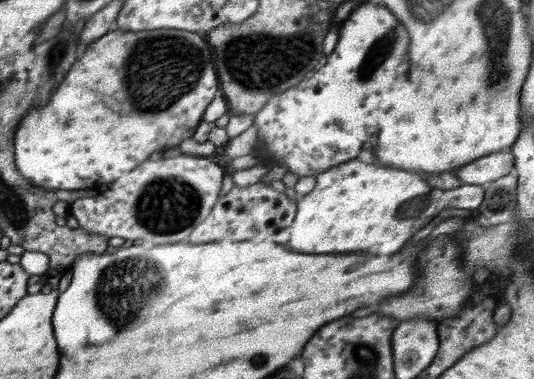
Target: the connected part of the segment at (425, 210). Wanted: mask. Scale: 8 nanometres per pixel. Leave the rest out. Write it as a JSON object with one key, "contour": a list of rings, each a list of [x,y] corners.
{"contour":[[[350,160],[344,165],[315,176],[316,185],[306,197],[297,199],[296,213],[290,223],[290,239],[284,245],[298,253],[350,253],[366,251],[372,245],[390,241],[402,235],[408,241],[416,231],[448,208],[476,210],[484,199],[484,187],[461,184],[455,189],[432,189],[420,175],[376,167],[362,161]]]}

